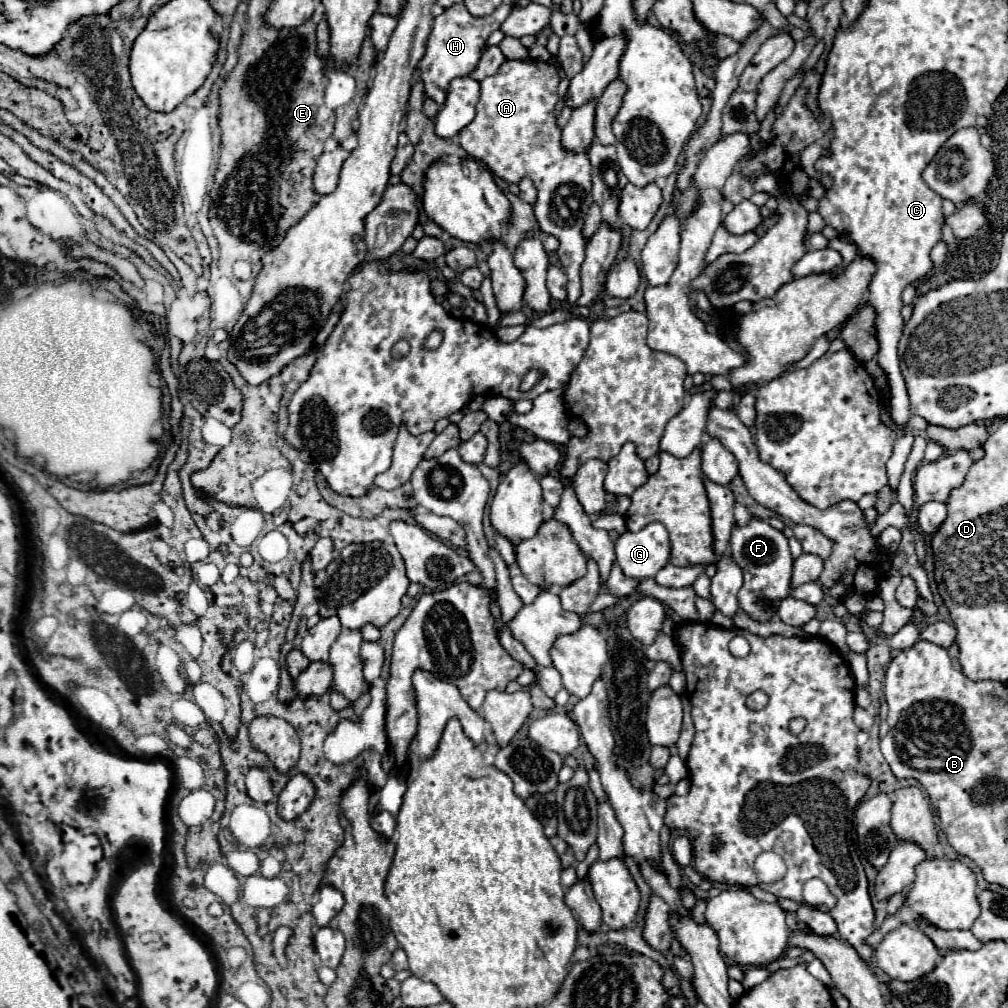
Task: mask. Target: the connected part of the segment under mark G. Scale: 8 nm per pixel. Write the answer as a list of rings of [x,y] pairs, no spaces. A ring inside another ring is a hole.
[[[651,523],[637,533],[625,531],[615,543],[615,555],[627,577],[655,577],[671,557],[667,529],[661,523]]]

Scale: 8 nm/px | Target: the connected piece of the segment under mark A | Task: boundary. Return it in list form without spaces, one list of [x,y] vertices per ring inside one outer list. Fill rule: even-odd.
[[[505,59],[499,71],[491,77],[481,81],[481,97],[477,103],[477,115],[471,125],[459,131],[459,145],[467,151],[469,157],[485,163],[493,175],[501,177],[507,183],[517,183],[521,177],[529,177],[537,187],[537,201],[533,205],[533,213],[537,225],[543,233],[553,235],[559,239],[559,261],[567,273],[567,301],[573,305],[581,295],[581,277],[579,269],[585,257],[585,237],[583,237],[583,221],[587,215],[589,205],[593,203],[591,197],[591,163],[587,153],[569,153],[561,147],[561,129],[557,127],[555,105],[557,105],[557,85],[561,77],[551,63],[535,61],[535,59]],[[567,185],[571,189],[569,195],[559,195],[559,187]]]

